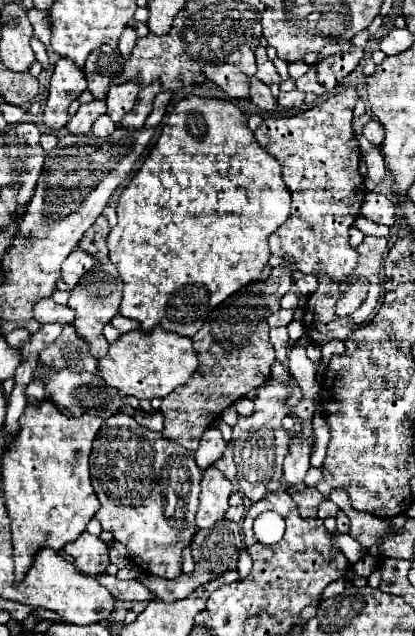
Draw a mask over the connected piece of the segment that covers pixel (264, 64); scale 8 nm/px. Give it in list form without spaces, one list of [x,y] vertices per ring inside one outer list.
[[[258,46],[256,48],[256,64],[258,64],[258,70],[256,70],[256,78],[262,80],[264,84],[268,84],[272,90],[274,90],[274,96],[278,94],[278,84],[280,84],[280,76],[272,64],[272,60],[268,60],[266,56],[266,48],[264,46]]]

